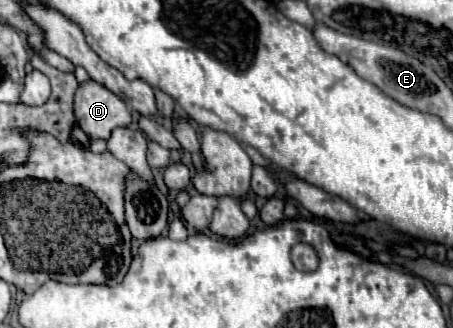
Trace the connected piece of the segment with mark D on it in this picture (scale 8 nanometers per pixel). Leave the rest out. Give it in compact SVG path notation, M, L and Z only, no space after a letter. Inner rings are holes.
M92 79L78 87L74 115L80 129L92 139L108 139L112 129L126 127L132 121L124 101Z

